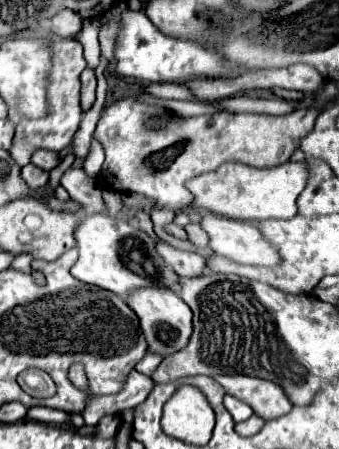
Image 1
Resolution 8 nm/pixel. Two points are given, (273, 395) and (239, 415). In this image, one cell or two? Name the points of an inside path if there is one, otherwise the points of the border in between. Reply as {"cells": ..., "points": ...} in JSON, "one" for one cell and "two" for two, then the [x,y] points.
{"cells":"two","points":[[225,394],[230,394],[231,396],[235,396],[235,398],[241,399],[243,402],[246,402],[253,409],[254,413]]}

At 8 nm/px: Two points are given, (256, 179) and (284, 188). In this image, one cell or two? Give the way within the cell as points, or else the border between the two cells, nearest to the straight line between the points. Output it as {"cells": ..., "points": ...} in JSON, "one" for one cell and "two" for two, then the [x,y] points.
{"cells":"one","points":[[269,186]]}

